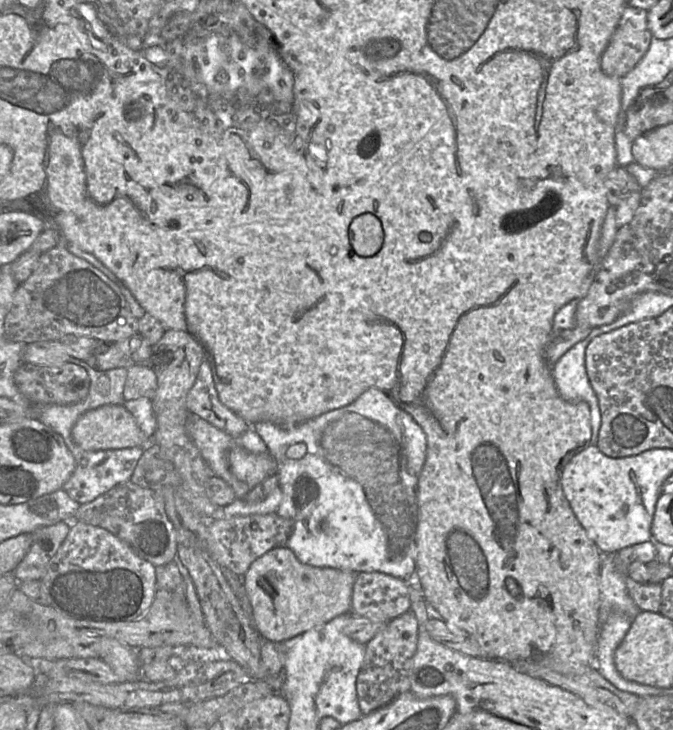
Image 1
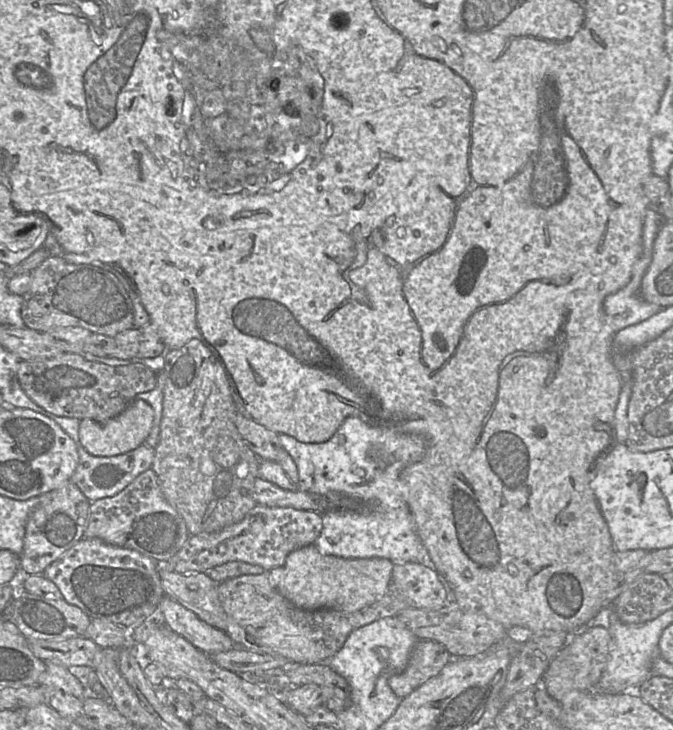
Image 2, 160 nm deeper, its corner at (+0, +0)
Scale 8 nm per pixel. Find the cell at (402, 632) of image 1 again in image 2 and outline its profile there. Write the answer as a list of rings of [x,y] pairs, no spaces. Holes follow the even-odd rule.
[[[420,639],[412,650],[406,669],[390,677],[388,684],[395,695],[402,699],[440,673],[454,659],[441,644]]]

